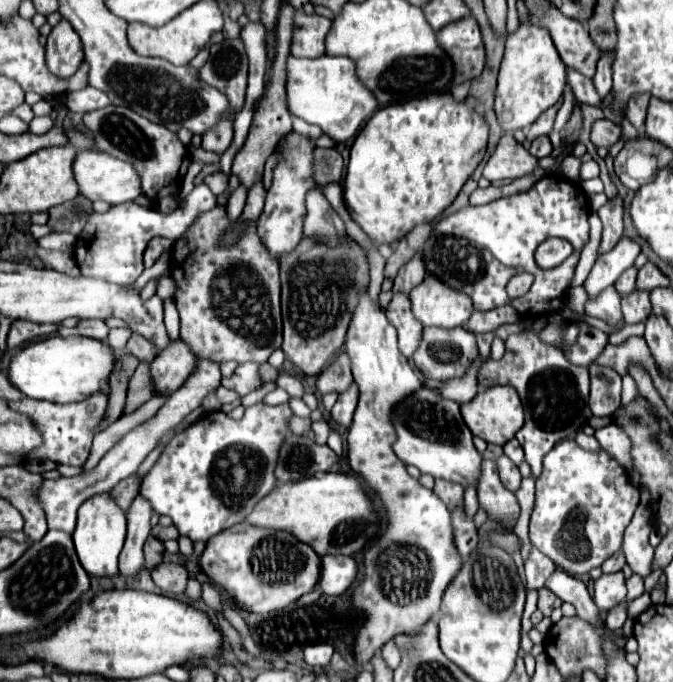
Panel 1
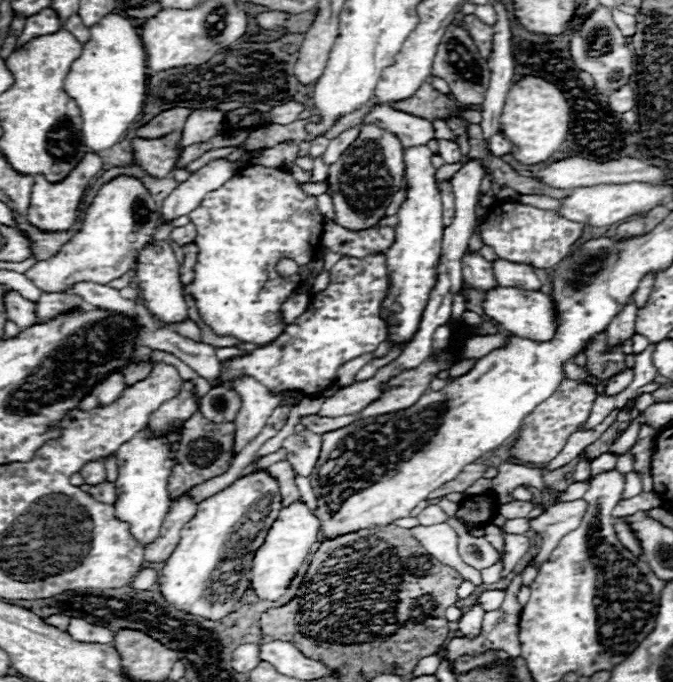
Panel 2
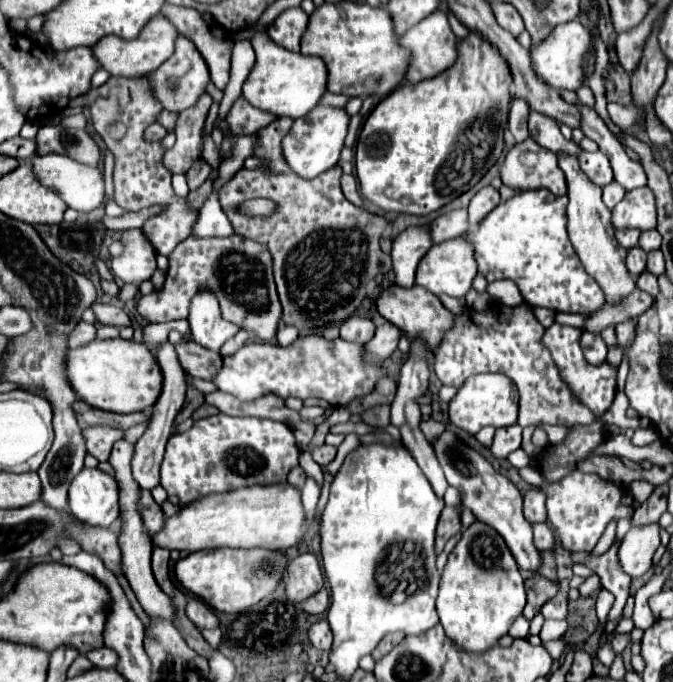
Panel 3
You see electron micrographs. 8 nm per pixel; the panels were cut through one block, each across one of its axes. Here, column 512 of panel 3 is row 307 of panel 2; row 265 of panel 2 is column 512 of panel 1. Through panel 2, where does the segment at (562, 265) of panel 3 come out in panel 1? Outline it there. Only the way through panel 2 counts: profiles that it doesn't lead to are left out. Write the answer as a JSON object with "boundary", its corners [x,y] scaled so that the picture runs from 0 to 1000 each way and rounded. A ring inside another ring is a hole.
{"boundary":[[[808,258],[779,284],[743,290],[743,293],[734,293],[719,302],[692,302],[663,320],[657,320],[654,326],[648,326],[645,340],[627,367],[627,381],[633,387],[636,405],[648,405],[669,422],[695,431],[701,437],[701,446],[707,455],[734,455],[740,449],[764,446],[767,440],[755,434],[752,416],[761,405],[767,405],[773,399],[788,399],[793,405],[790,422],[770,440],[785,446],[788,460],[817,460],[817,457],[829,457],[838,449],[838,434],[841,434],[844,416],[853,405],[853,393],[859,387],[862,370],[853,367],[853,372],[844,375],[832,390],[805,396],[793,384],[793,367],[799,364],[802,355],[808,355],[817,346],[844,349],[844,355],[850,361],[868,361],[868,355],[874,352],[874,337],[877,337],[874,334],[874,290],[865,282],[865,276],[835,258]]]}

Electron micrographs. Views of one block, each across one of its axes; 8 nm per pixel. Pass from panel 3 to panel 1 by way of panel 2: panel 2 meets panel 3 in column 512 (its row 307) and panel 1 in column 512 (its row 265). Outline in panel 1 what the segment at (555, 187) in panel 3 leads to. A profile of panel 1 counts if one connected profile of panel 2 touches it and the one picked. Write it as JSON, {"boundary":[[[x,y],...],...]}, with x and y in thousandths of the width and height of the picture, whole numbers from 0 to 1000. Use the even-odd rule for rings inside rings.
{"boundary":[[[752,196],[743,202],[737,220],[731,223],[728,235],[719,243],[719,261],[728,267],[734,264],[764,264],[782,255],[790,255],[799,243],[799,235],[764,205],[761,196]]]}

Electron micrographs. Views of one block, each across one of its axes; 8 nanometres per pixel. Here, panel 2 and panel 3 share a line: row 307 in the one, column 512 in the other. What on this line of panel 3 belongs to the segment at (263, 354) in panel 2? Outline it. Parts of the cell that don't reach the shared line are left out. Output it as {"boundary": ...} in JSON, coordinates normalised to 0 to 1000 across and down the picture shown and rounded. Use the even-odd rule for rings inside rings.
{"boundary":[[[773,446],[767,452],[758,449],[731,449],[722,457],[707,457],[707,455],[689,455],[686,460],[678,463],[678,475],[666,490],[660,493],[657,504],[648,510],[645,519],[645,545],[657,563],[678,566],[684,569],[692,554],[716,545],[743,545],[752,548],[770,569],[773,575],[773,607],[770,607],[770,622],[776,628],[793,625],[799,628],[802,622],[832,622],[832,625],[856,625],[856,622],[883,622],[883,619],[897,619],[897,622],[912,622],[921,625],[924,630],[933,628],[951,628],[949,614],[930,613],[930,598],[936,595],[930,578],[915,578],[909,595],[895,607],[886,610],[874,595],[868,595],[844,569],[844,563],[832,554],[832,545],[820,528],[820,519],[808,510],[805,504],[805,484],[808,478],[790,463],[790,452],[785,446]]]}

